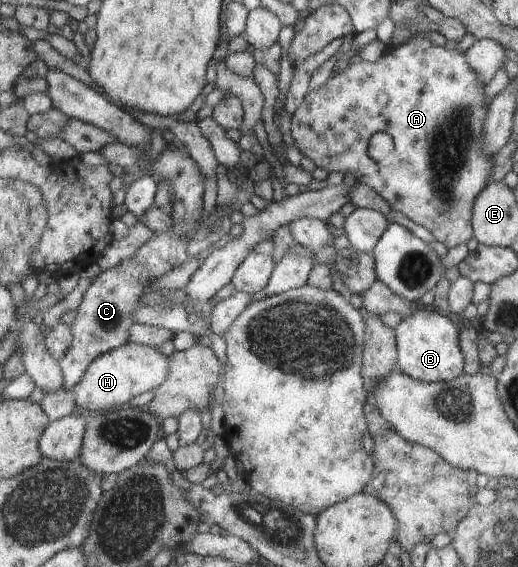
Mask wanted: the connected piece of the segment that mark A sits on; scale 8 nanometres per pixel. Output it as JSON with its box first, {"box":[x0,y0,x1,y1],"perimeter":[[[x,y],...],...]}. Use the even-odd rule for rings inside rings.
{"box":[291,34,492,250],"perimeter":[[[418,34],[413,37],[407,45],[397,47],[391,53],[385,53],[376,62],[368,62],[365,60],[359,63],[350,63],[350,67],[345,71],[331,77],[320,88],[309,90],[304,97],[301,105],[292,113],[291,133],[294,139],[294,144],[303,153],[304,157],[309,157],[316,167],[322,167],[329,171],[339,171],[345,175],[351,173],[357,179],[357,183],[365,184],[367,187],[376,191],[381,197],[389,203],[395,212],[401,212],[406,215],[417,225],[423,225],[427,231],[433,233],[433,237],[439,243],[442,243],[448,250],[456,248],[458,245],[466,244],[472,237],[474,231],[472,228],[472,205],[474,199],[479,195],[479,192],[489,183],[490,175],[492,174],[492,157],[486,153],[484,147],[484,119],[488,112],[488,105],[484,98],[484,86],[478,81],[478,75],[473,67],[468,64],[465,59],[465,54],[459,49],[447,50],[445,47],[432,45],[424,34]],[[385,93],[389,97],[389,103],[381,105],[377,101],[377,95]],[[383,132],[393,138],[395,142],[395,157],[389,163],[382,166],[380,163],[373,161],[368,154],[368,143],[372,135]]]}

